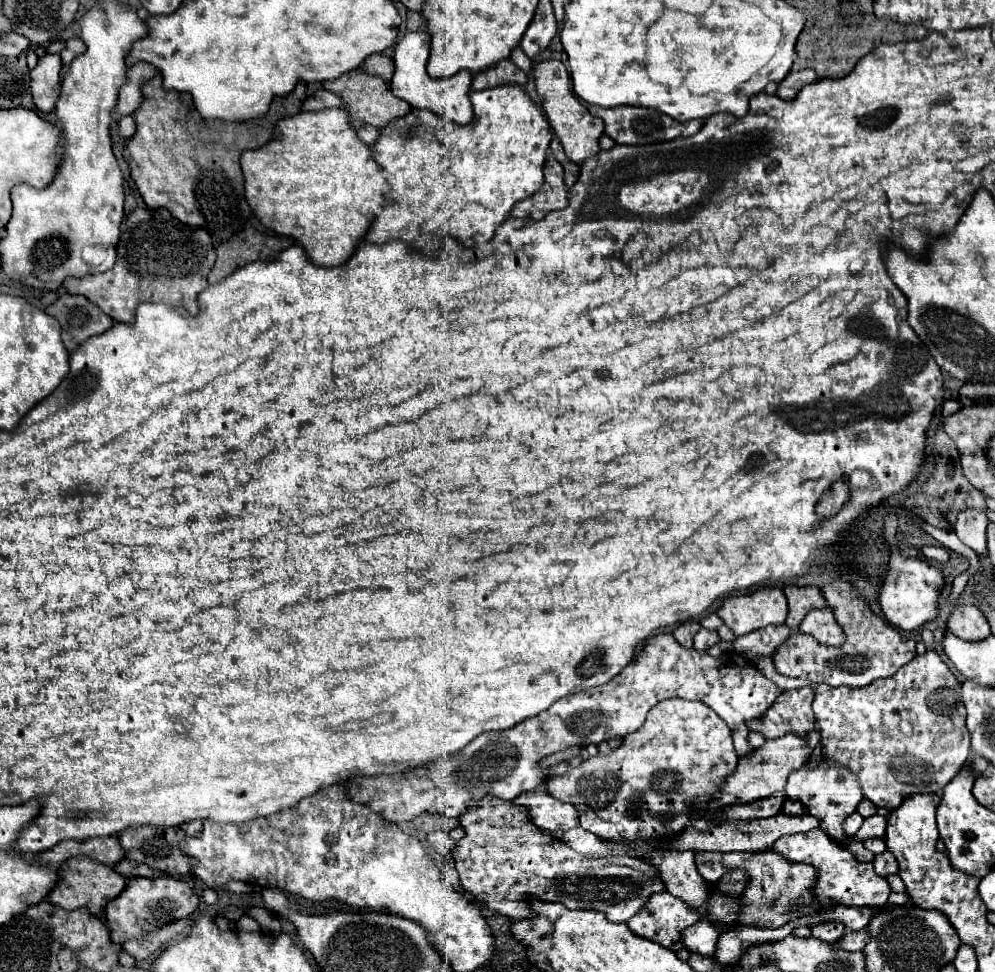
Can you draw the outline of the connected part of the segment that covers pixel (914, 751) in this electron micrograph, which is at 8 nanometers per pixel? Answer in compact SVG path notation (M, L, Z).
M927 650L923 656L915 656L909 664L901 666L897 670L897 674L889 676L889 678L879 678L875 682L871 682L869 686L865 688L849 688L849 686L837 686L837 688L831 688L831 686L815 686L815 700L813 700L813 712L815 712L815 720L817 720L817 726L821 730L821 750L823 750L823 756L827 760L833 760L833 762L839 762L843 766L847 766L859 780L861 784L861 790L863 790L863 796L867 800L871 800L875 806L879 808L887 808L887 810L893 810L899 806L899 802L903 802L905 796L911 796L911 794L917 794L917 792L933 792L933 794L941 794L941 790L959 774L959 770L963 768L963 764L967 762L969 758L969 748L971 748L971 736L967 732L967 726L965 726L965 706L961 702L961 684L959 680L953 676L953 672L949 670L949 666L943 662L943 658L939 654L935 654L933 650Z

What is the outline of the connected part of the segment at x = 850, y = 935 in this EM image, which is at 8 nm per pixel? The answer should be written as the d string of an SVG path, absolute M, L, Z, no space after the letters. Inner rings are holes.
M847 930L845 938L841 938L835 946L843 948L843 950L855 952L855 950L863 950L863 948L867 946L867 942L869 942L869 932L867 932L867 930L859 930L859 932Z

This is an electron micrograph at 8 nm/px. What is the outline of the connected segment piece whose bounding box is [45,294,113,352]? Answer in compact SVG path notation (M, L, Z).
M61 294L59 300L45 312L59 320L63 330L63 344L71 352L77 350L87 338L97 336L113 326L113 320L85 296Z

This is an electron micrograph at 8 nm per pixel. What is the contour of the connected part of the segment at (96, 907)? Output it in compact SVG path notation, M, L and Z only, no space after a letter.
M75 856L61 864L61 880L47 896L49 902L63 910L77 910L77 908L89 908L91 914L101 914L109 900L117 898L123 888L127 886L127 878L123 878L119 872L115 872L111 866L105 866L101 862L93 862L87 856Z

